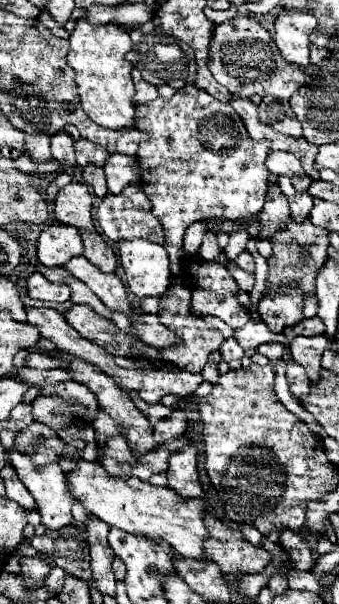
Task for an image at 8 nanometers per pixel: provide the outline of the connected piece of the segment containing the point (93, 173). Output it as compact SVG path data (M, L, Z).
M95 165L83 167L83 181L93 187L93 193L98 196L99 199L108 193L107 179L105 179L103 167L95 167Z

